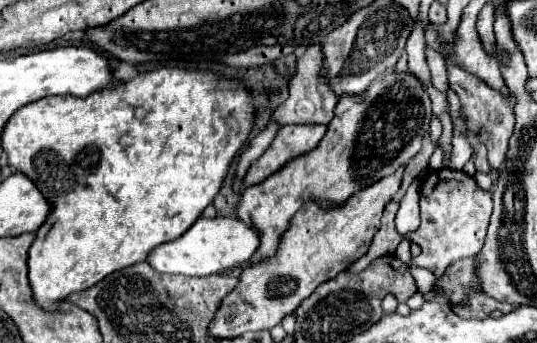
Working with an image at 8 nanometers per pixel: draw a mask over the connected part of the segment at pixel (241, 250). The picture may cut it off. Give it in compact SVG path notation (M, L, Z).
M200 217L182 237L154 247L146 261L158 273L206 277L206 275L216 275L220 271L226 271L238 263L246 263L258 249L258 243L260 239L256 231L244 225L236 217L214 217L214 219Z

